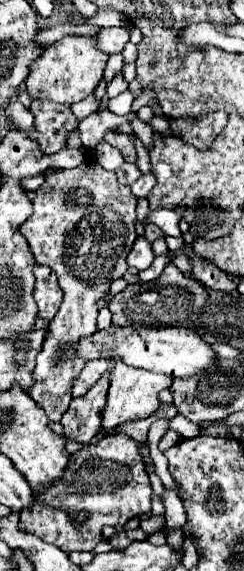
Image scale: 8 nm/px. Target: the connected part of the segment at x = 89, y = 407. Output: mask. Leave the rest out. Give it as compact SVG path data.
M108 359L108 371L96 381L96 385L82 397L72 399L68 411L62 417L62 425L68 439L90 443L94 435L102 427L102 411L106 405L106 393L108 393L108 375L112 373L112 367L118 359Z

